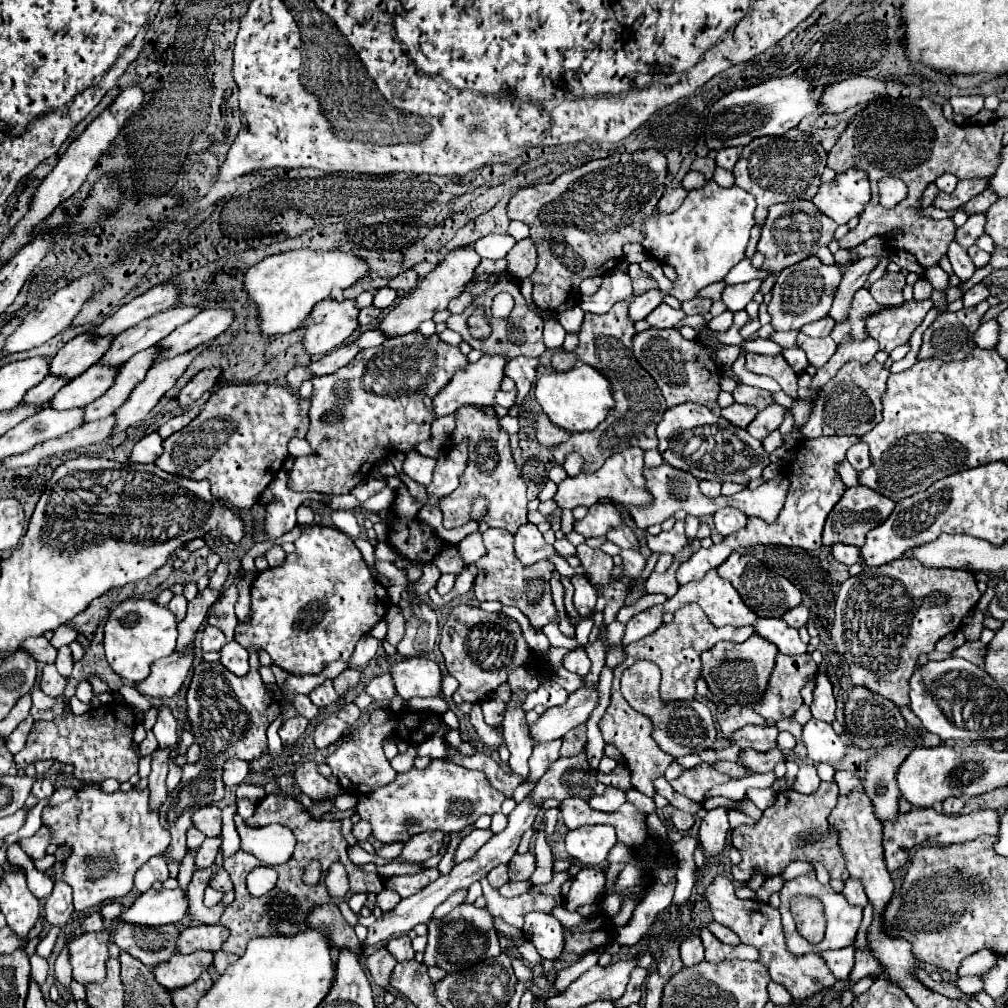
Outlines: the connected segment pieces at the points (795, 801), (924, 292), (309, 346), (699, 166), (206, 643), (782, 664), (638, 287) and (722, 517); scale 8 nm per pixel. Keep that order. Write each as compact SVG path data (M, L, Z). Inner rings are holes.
M835 781L821 783L819 789L815 793L809 793L809 795L803 795L803 793L799 793L795 789L779 791L775 795L775 803L763 811L761 819L755 825L741 825L741 827L733 829L733 833L731 833L733 845L743 855L743 861L733 867L733 879L739 881L739 883L747 883L755 875L755 871L761 871L765 877L773 877L773 875L783 873L785 867L789 863L793 863L793 861L819 861L829 871L831 879L847 881L849 879L849 871L845 869L845 857L843 857L841 847L839 847L839 833L837 833L837 829L831 827L831 823L827 819L831 809L837 803L837 793L839 791L837 791L837 783Z
M919 279L915 285L913 285L913 291L915 291L915 299L929 299L931 293L933 293L933 287L927 279Z
M323 299L317 303L307 321L303 345L309 355L325 355L343 345L359 327L359 307L355 299L335 301Z
M713 155L703 157L703 159L697 159L697 161L691 165L691 169L693 169L693 171L699 171L699 173L703 173L707 179L711 179L713 169L715 169L715 159L713 159Z
M207 625L203 629L203 637L201 637L201 645L203 645L203 651L221 651L221 647L227 643L225 635L221 629L217 627L211 627Z
M779 653L769 689L765 691L761 703L757 703L753 709L765 719L773 721L793 717L793 713L803 705L801 689L805 685L805 677L809 677L813 669L817 669L817 665L809 653L795 657Z
M637 263L631 265L631 279L633 279L633 293L635 295L643 295L649 289L659 289L657 281L649 273L645 273Z
M721 509L717 511L717 533L731 535L737 533L737 529L745 527L745 521L749 517L737 509Z

